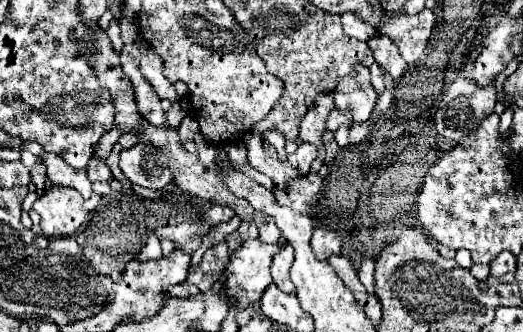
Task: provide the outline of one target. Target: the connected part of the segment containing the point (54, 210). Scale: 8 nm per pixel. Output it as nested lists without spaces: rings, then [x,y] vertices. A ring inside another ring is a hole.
[[[52,186],[32,206],[40,214],[40,228],[44,236],[70,236],[86,222],[86,216],[98,206],[100,196],[92,194],[88,200],[72,188]]]

